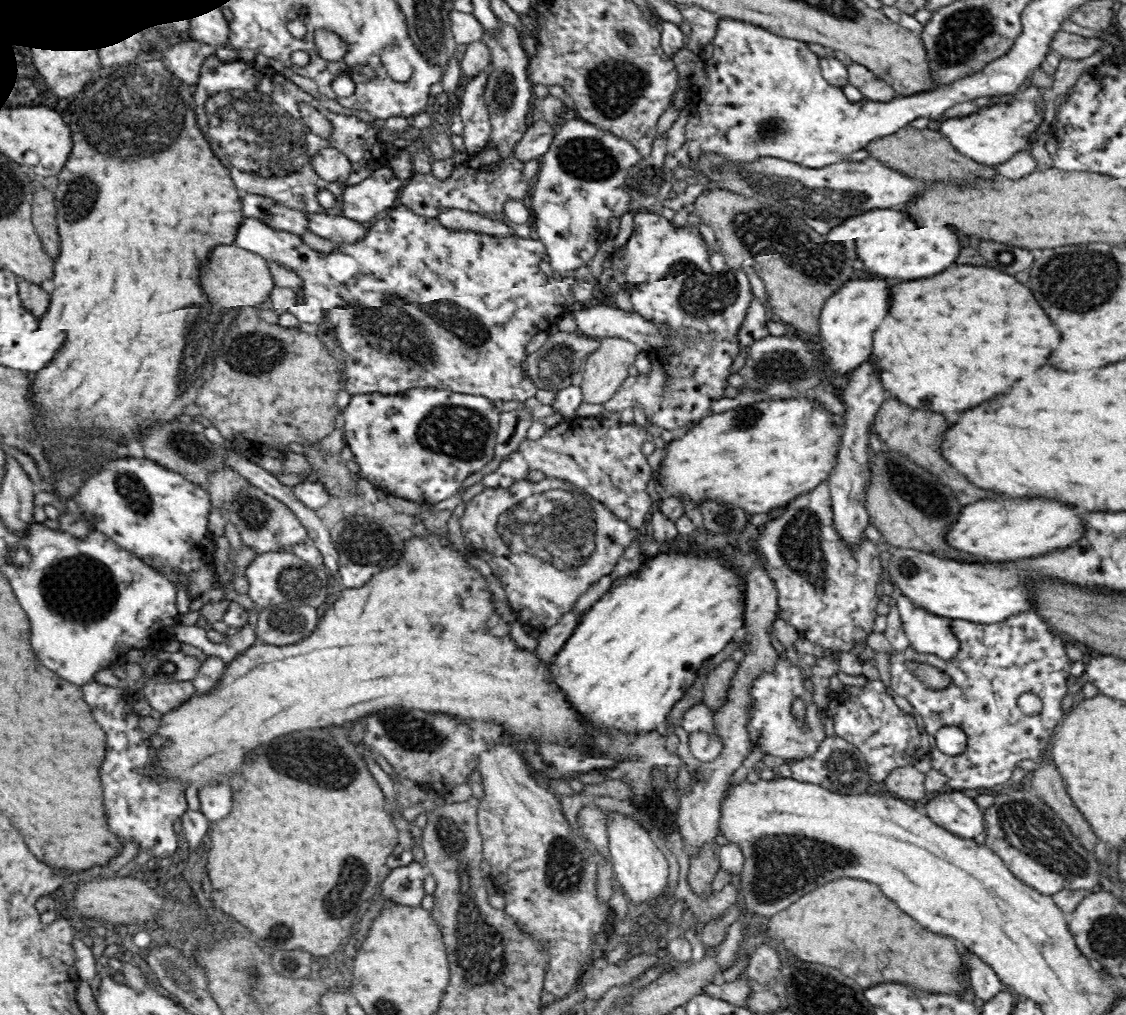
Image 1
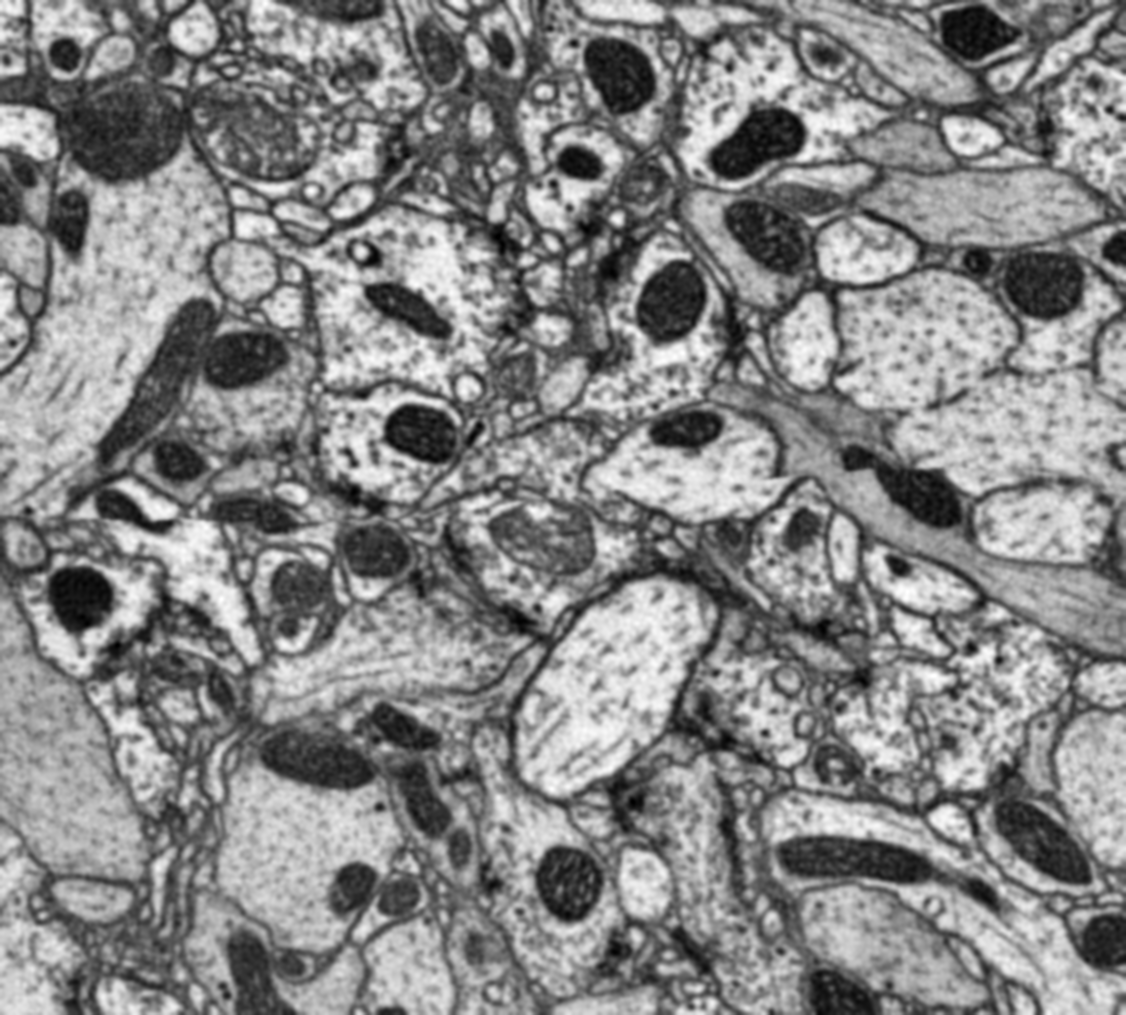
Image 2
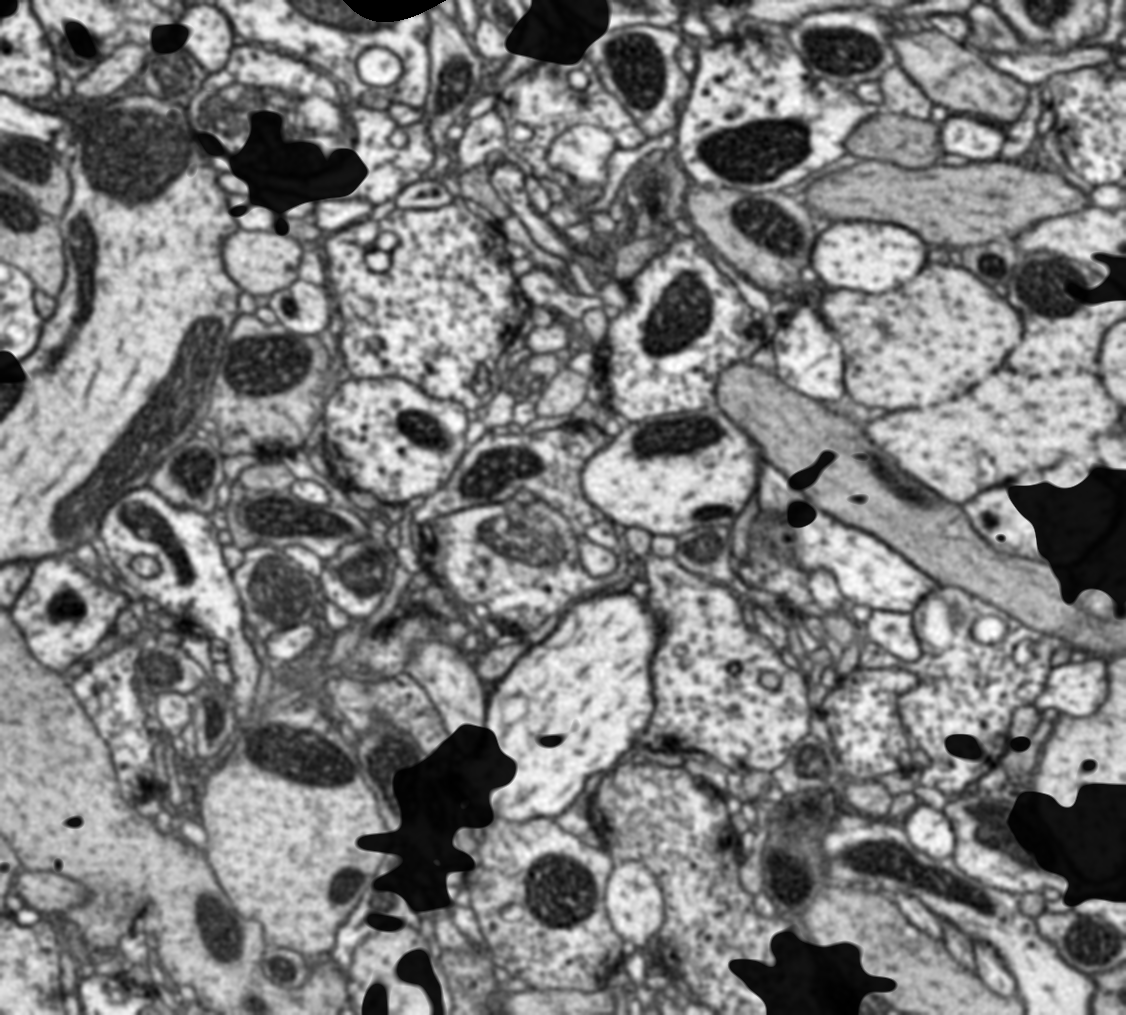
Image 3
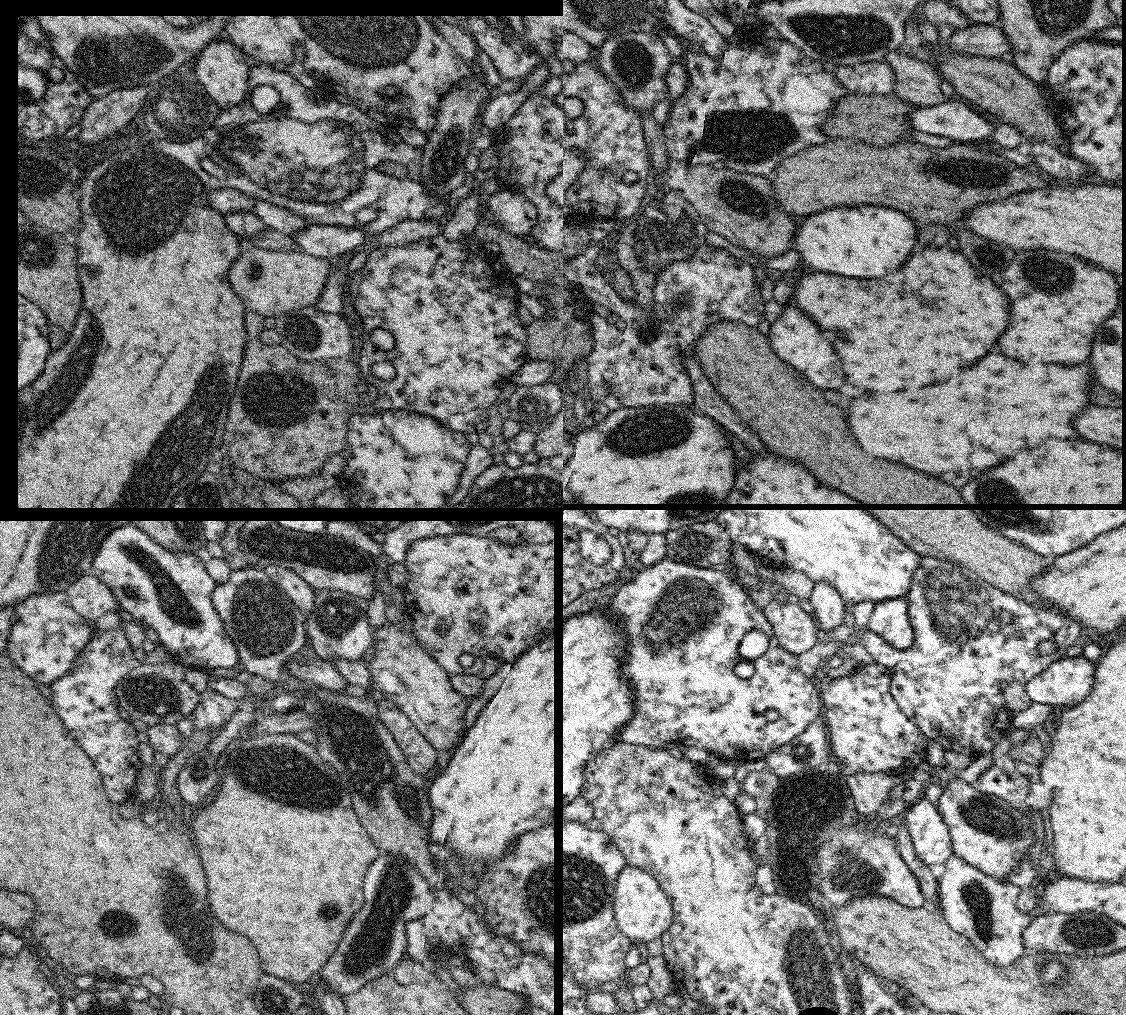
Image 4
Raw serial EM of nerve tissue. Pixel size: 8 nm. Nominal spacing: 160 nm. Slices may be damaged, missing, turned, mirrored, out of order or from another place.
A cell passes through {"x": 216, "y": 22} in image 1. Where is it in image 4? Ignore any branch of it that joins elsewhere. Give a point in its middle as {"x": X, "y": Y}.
{"x": 221, "y": 68}

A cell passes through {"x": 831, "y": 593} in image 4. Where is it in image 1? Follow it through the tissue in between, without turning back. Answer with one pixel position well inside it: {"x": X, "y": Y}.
{"x": 863, "y": 395}

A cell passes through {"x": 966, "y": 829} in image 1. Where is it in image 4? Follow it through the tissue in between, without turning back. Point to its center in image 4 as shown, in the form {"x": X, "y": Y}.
{"x": 923, "y": 822}

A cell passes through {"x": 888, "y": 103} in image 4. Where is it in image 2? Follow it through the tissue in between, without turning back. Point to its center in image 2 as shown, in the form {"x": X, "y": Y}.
{"x": 907, "y": 142}

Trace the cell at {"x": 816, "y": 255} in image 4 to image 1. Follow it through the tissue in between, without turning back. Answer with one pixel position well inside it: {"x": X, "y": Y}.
{"x": 912, "y": 242}

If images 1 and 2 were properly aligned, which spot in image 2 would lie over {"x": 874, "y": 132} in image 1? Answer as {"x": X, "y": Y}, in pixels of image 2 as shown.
{"x": 873, "y": 130}

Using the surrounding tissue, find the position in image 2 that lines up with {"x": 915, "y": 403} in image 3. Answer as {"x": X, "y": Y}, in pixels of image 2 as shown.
{"x": 900, "y": 403}

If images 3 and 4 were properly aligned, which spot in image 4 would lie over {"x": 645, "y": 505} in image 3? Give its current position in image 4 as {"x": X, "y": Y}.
{"x": 645, "y": 489}

